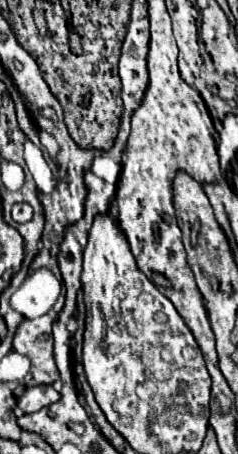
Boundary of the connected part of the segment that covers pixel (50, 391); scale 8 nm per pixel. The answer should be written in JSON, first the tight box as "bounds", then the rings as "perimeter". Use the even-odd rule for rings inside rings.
{"bounds":[17,385,59,413],"perimeter":[[[39,385],[39,387],[27,387],[25,393],[17,399],[17,409],[21,413],[35,413],[51,403],[55,403],[59,393],[51,385]]]}

